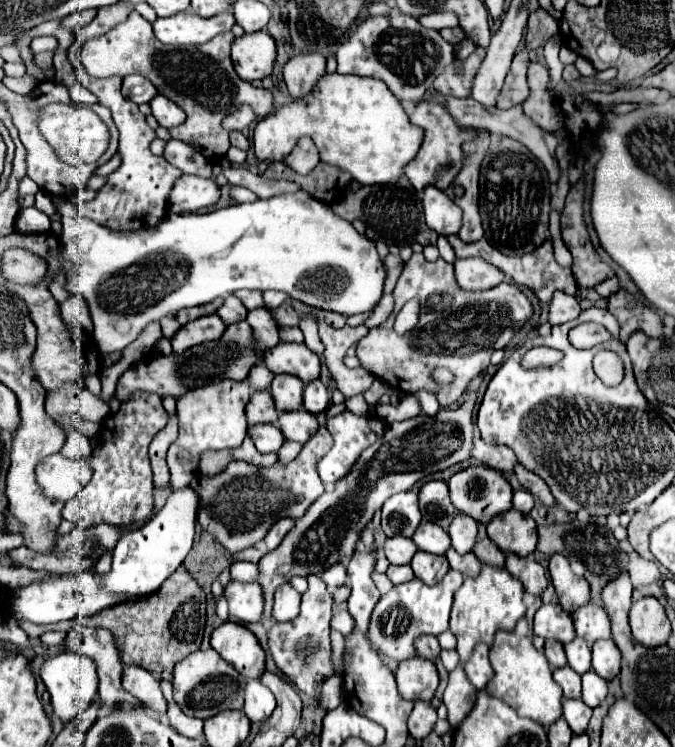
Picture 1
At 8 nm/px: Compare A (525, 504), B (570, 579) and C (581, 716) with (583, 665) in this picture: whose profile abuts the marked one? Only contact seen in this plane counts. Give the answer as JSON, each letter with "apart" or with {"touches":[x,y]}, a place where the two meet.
{"A":"apart","B":"apart","C":"apart"}

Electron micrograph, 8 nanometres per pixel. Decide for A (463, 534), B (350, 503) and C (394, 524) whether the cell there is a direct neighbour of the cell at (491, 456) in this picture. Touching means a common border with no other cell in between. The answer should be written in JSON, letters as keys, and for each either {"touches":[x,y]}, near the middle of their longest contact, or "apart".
{"A":"apart","B":{"touches":[472,446]},"C":"apart"}

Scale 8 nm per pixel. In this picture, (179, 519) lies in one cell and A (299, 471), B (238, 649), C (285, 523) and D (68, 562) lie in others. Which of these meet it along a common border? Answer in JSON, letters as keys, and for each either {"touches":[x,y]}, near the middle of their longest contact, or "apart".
{"A":{"touches":[200,501]},"B":"apart","C":"apart","D":{"touches":[74,573]}}

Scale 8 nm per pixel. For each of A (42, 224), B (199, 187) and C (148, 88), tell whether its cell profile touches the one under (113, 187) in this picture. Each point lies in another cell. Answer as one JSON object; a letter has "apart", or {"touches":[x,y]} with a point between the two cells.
{"A":"apart","B":{"touches":[171,191]},"C":{"touches":[126,97]}}

